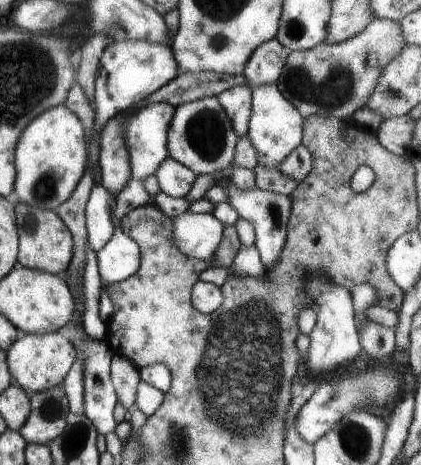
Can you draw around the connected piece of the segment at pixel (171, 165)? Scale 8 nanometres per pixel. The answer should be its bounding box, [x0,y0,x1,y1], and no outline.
[155,157,197,198]

